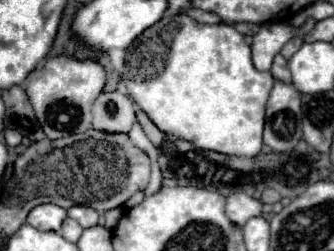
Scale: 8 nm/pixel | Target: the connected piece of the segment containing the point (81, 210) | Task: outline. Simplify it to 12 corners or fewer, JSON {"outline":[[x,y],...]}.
{"outline":[[73,206],[67,214],[83,228],[97,226],[99,212],[89,206]]}

